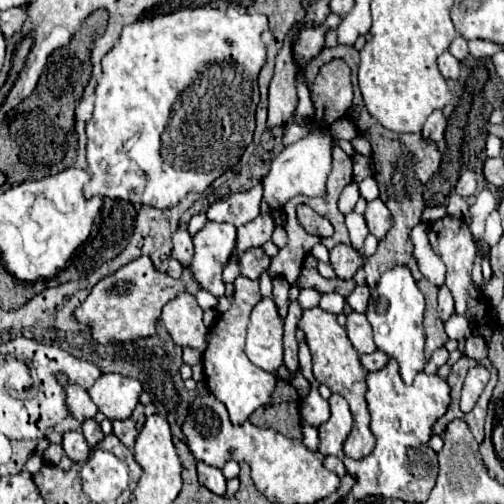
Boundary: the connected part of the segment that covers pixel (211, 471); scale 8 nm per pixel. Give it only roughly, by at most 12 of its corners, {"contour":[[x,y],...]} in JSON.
{"contour":[[198,462],[200,482],[220,496],[226,494],[226,478],[220,468]]}

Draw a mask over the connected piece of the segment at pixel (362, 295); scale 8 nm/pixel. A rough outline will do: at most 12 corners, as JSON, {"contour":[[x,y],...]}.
{"contour":[[356,286],[346,300],[354,312],[364,312],[370,288]]}

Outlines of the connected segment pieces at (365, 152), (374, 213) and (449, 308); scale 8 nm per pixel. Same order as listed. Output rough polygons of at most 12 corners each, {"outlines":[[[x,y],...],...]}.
{"outlines":[[[356,136],[352,146],[358,154],[372,156],[370,142],[364,136]],[[376,198],[368,202],[366,222],[380,240],[392,226],[388,206]],[[446,286],[438,290],[438,316],[446,322],[454,314],[454,300]]]}

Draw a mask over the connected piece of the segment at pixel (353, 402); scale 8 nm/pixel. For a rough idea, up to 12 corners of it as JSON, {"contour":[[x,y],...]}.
{"contour":[[302,312],[314,376],[342,394],[354,418],[344,442],[364,458],[376,439],[368,424],[366,372],[336,314]]}

